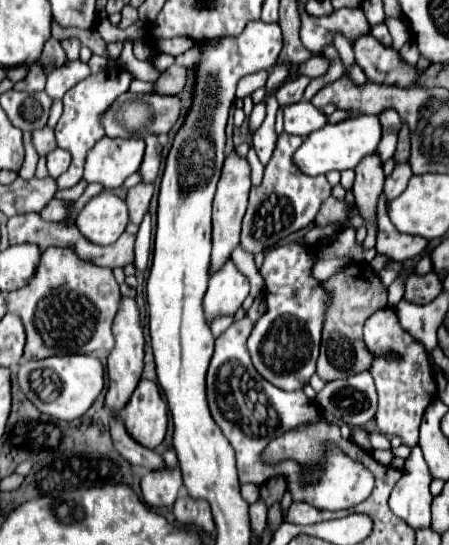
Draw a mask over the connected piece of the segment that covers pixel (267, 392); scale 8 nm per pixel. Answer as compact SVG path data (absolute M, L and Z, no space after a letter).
M242 317L216 339L214 355L206 375L206 395L212 419L236 451L240 483L264 485L278 473L276 469L280 465L264 465L260 461L260 453L272 439L304 425L304 399L308 397L304 391L280 391L256 373L246 349L246 339L252 331L252 325L254 323L248 317Z

